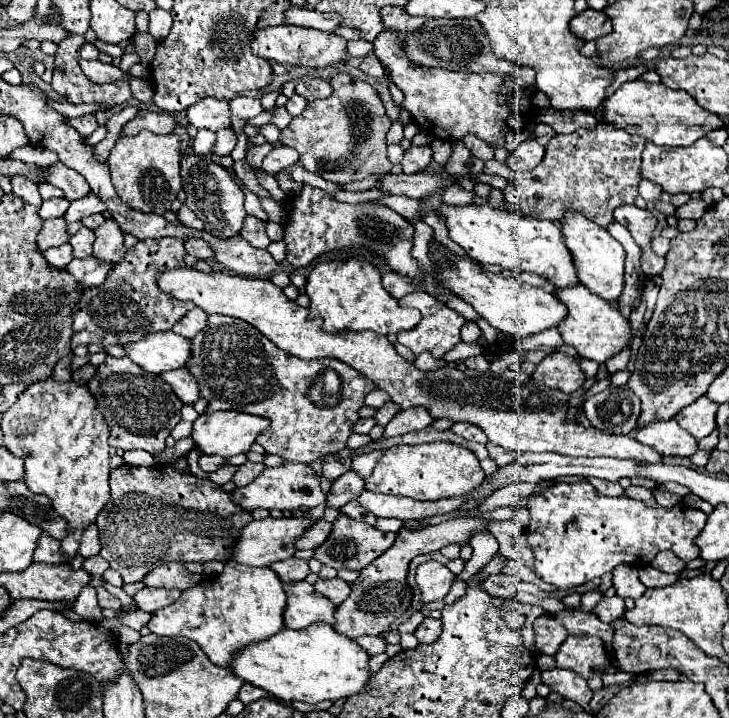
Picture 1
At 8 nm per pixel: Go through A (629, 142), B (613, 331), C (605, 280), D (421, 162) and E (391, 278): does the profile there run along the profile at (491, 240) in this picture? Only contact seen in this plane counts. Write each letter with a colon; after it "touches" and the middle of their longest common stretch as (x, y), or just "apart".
A: touches (538, 218)
B: touches (565, 286)
C: touches (568, 252)
D: apart
E: apart

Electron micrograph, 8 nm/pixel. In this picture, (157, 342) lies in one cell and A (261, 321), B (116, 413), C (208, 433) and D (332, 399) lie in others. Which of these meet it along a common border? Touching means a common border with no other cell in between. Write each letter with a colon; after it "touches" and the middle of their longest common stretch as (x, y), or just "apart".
A: apart
B: touches (141, 366)
C: apart
D: touches (191, 352)

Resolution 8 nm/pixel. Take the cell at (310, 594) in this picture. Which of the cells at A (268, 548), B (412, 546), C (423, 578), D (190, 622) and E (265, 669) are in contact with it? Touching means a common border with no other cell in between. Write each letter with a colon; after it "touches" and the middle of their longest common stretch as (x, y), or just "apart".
A: apart
B: touches (334, 616)
C: apart
D: touches (286, 602)
E: touches (308, 625)

